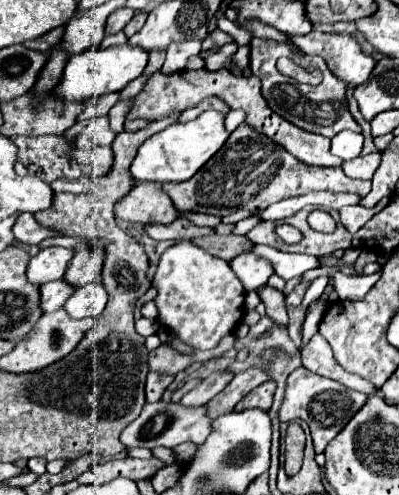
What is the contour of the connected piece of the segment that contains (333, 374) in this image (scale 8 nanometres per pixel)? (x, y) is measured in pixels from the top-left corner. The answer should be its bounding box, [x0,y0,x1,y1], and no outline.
[302,334,376,396]

